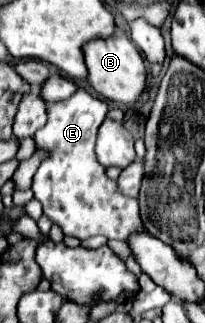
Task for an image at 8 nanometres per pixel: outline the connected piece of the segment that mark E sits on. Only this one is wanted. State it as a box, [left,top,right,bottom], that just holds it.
[32,88,144,240]

